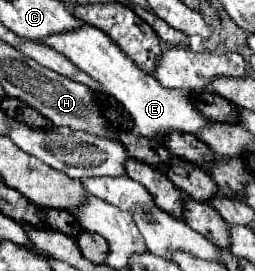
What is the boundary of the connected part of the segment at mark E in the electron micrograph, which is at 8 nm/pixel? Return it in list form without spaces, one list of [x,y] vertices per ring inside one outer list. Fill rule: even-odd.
[[[82,24],[80,28],[62,34],[52,34],[42,44],[64,54],[82,72],[92,76],[102,86],[104,92],[114,96],[124,106],[124,110],[132,116],[134,132],[140,136],[160,138],[164,132],[172,132],[172,130],[196,134],[204,124],[208,124],[208,120],[200,116],[198,108],[192,104],[190,92],[168,90],[160,86],[160,82],[152,74],[146,74],[142,68],[138,68],[102,30],[94,26]]]

